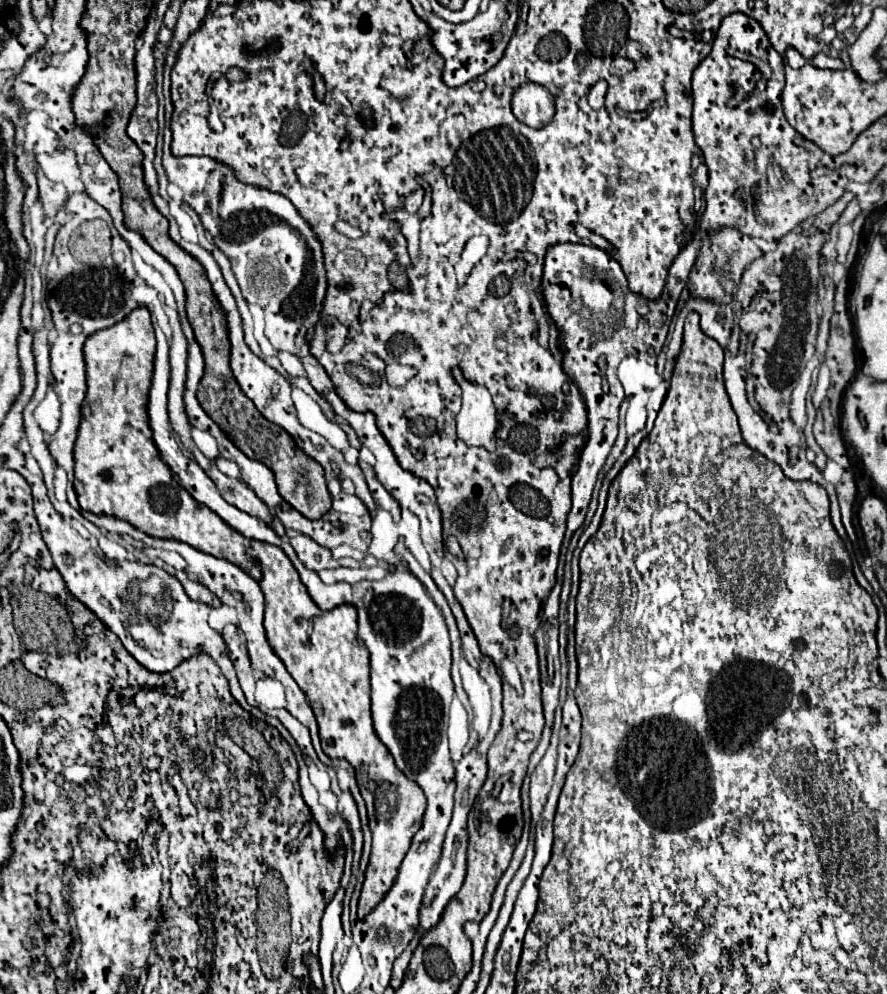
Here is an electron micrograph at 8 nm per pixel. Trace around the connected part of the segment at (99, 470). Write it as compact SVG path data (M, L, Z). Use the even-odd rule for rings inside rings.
M144 306L132 310L114 326L90 334L82 352L86 362L86 398L74 444L74 488L80 508L128 520L148 536L180 540L206 554L224 558L260 584L266 598L264 628L268 642L304 690L316 714L324 754L346 758L356 768L372 830L372 854L358 898L358 916L366 916L380 902L380 896L392 888L400 860L404 860L412 836L420 830L426 796L414 780L400 772L392 754L374 732L370 716L370 654L358 636L356 608L340 604L332 610L320 610L278 546L250 540L230 528L216 512L196 502L182 488L178 476L160 460L146 416L156 340L150 312Z

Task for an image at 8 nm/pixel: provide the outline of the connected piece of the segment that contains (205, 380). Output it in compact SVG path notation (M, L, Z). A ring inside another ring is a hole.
M152 206L152 220L148 220L148 232L138 232L138 234L152 246L152 250L156 250L160 256L164 256L176 268L176 272L184 284L188 322L194 330L196 342L202 348L202 356L204 356L204 364L206 364L204 376L200 380L198 392L196 392L200 406L222 428L222 432L236 444L236 448L240 448L248 458L266 464L274 472L278 494L290 506L294 506L298 512L302 512L310 520L324 516L332 506L332 498L326 488L322 466L316 460L308 458L304 452L300 452L300 448L296 448L294 440L288 436L288 432L284 428L272 424L256 410L252 400L242 394L242 390L238 388L238 384L230 372L228 328L226 328L224 312L220 312L220 306L216 304L216 298L212 296L212 288L210 288L204 268L200 268L200 264L196 264L196 260L192 260L192 256L188 256L188 252L184 252L180 246L176 246L170 240L168 220L154 206Z

